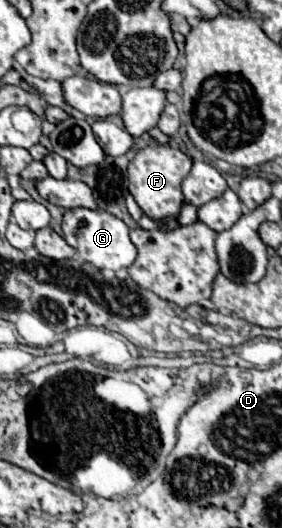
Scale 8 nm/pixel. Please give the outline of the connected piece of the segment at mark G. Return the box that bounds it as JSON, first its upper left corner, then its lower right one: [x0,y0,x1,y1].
[62,208,136,270]

